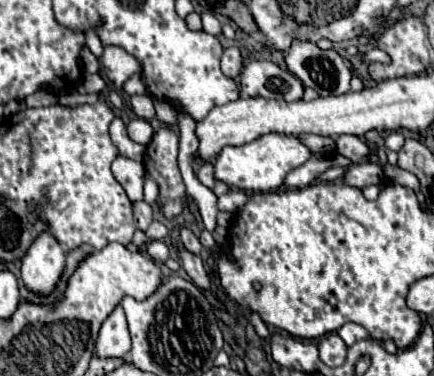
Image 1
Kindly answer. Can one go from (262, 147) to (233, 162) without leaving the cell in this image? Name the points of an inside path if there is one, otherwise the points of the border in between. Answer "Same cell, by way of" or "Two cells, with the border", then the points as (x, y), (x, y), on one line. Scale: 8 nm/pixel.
Same cell, by way of (241, 161)

